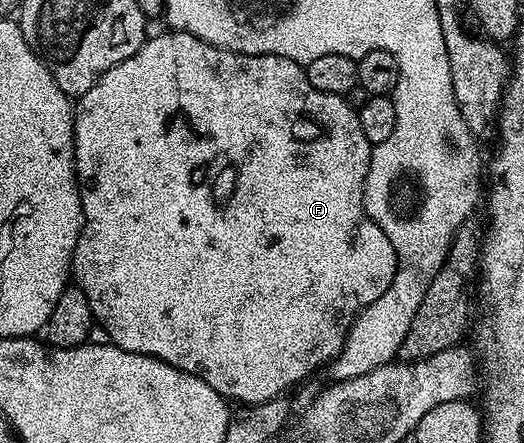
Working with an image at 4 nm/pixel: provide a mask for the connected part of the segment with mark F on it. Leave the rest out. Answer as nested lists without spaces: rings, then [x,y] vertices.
[[[163,30],[160,36],[154,36],[144,40],[141,47],[132,56],[125,58],[125,62],[121,62],[105,74],[101,74],[98,82],[87,93],[78,97],[77,103],[74,105],[75,179],[79,182],[79,197],[83,203],[83,225],[79,231],[77,246],[73,250],[71,276],[74,283],[85,294],[85,298],[89,298],[89,310],[94,323],[105,326],[105,330],[109,330],[111,343],[116,344],[121,350],[152,356],[177,370],[193,374],[197,378],[201,378],[201,382],[213,386],[213,390],[217,390],[217,394],[221,394],[228,401],[240,400],[243,406],[265,404],[269,400],[282,397],[286,388],[301,383],[310,372],[317,371],[322,364],[323,367],[330,365],[331,361],[342,350],[343,337],[351,328],[351,324],[358,316],[359,311],[368,308],[373,302],[377,302],[377,298],[381,298],[381,294],[385,294],[385,290],[389,290],[389,286],[397,274],[399,256],[393,250],[393,242],[389,242],[385,230],[381,230],[381,226],[377,226],[377,222],[369,219],[363,209],[365,174],[369,174],[369,158],[373,146],[365,138],[364,132],[361,131],[358,111],[349,107],[344,97],[325,94],[311,85],[304,65],[280,56],[250,56],[240,52],[230,52],[224,48],[213,46],[188,32]]]

